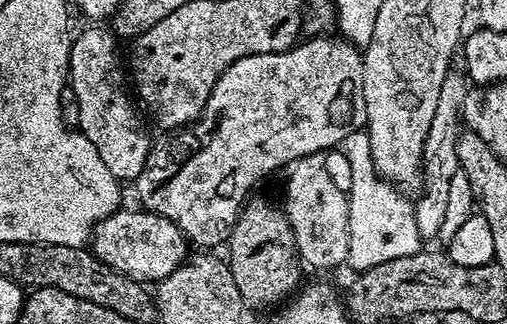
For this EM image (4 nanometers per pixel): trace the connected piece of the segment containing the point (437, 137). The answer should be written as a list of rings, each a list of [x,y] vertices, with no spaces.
[[[451,70],[444,78],[444,86],[440,86],[440,99],[436,101],[436,114],[432,114],[432,126],[428,126],[428,138],[424,144],[424,154],[422,155],[422,174],[420,177],[420,189],[418,200],[413,201],[414,218],[418,233],[423,238],[437,237],[440,230],[440,222],[444,222],[444,210],[448,206],[448,189],[452,183],[452,174],[460,171],[458,166],[458,155],[456,154],[456,142],[462,121],[462,103],[468,91],[468,80],[461,71]]]

